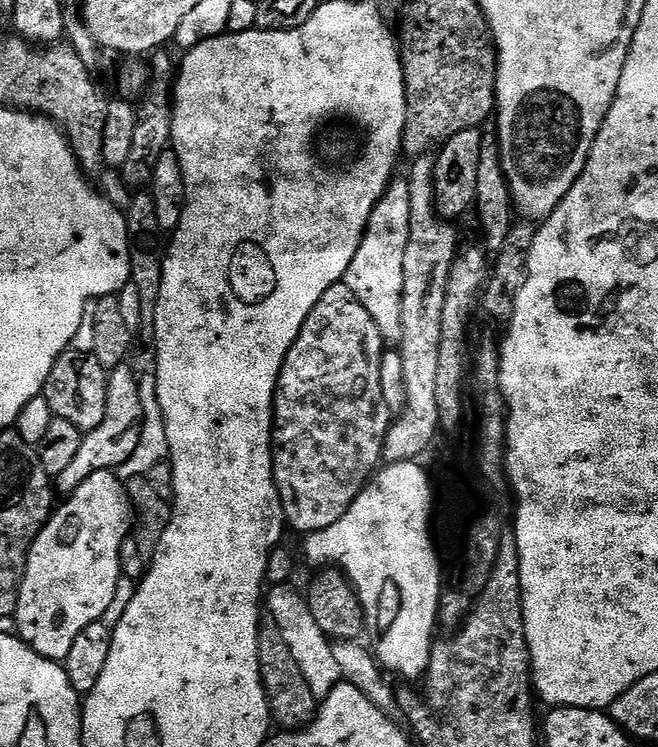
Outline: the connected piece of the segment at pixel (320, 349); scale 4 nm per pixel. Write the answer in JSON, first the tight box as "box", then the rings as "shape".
{"box":[272,283,394,534],"shape":[[[344,283],[330,286],[322,298],[318,298],[318,306],[310,310],[310,318],[302,326],[294,346],[288,351],[288,356],[284,359],[284,369],[280,371],[280,383],[276,392],[276,402],[274,405],[274,427],[272,430],[272,464],[276,467],[276,485],[280,488],[280,501],[284,504],[284,518],[289,529],[292,528],[299,534],[326,530],[326,526],[334,526],[342,514],[358,498],[358,494],[375,477],[378,469],[384,460],[384,443],[388,437],[388,430],[394,423],[394,412],[388,402],[386,395],[386,382],[380,376],[380,362],[386,351],[386,341],[380,335],[378,326],[374,318],[354,298],[354,290],[350,290]]]}

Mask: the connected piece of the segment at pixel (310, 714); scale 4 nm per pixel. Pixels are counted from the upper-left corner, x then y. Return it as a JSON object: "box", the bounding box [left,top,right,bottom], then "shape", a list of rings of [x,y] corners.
{"box":[258,615,318,730],"shape":[[[265,615],[260,621],[260,633],[258,634],[258,662],[260,663],[260,681],[264,687],[264,693],[268,699],[268,711],[271,719],[280,723],[284,730],[304,728],[312,723],[318,711],[317,689],[308,681],[308,676],[302,674],[294,653],[290,651],[290,645],[286,638],[282,638],[282,630],[278,628],[278,622],[271,615]]]}

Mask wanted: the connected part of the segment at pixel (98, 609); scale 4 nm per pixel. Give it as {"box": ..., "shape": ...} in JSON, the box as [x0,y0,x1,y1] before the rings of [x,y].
{"box":[14,471,134,662],"shape":[[[115,471],[90,474],[90,478],[86,478],[86,482],[82,482],[82,486],[78,486],[78,490],[65,500],[68,501],[53,511],[52,517],[30,546],[14,617],[15,631],[20,639],[42,658],[57,662],[63,662],[66,654],[70,654],[74,638],[78,638],[86,626],[101,623],[106,610],[110,610],[110,601],[114,598],[114,590],[118,590],[121,577],[122,542],[129,539],[134,523],[125,481]]]}

